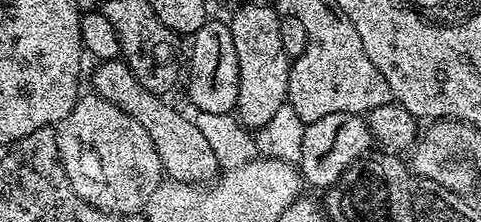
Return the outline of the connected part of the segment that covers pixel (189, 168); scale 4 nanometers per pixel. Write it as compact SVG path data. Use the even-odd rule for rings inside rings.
M121 58L101 61L97 67L98 69L94 72L94 88L98 91L97 99L112 102L122 111L123 116L131 116L136 123L144 126L144 130L148 130L148 138L152 138L152 146L156 146L156 154L160 154L162 159L162 171L169 179L180 182L209 183L219 175L220 165L216 154L212 151L212 146L205 140L204 134L197 129L194 121L184 118L181 107L173 108L166 98L144 87L136 78L136 74L132 74L125 60Z

